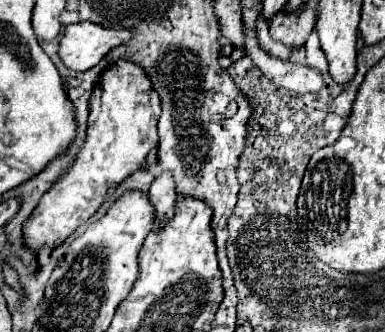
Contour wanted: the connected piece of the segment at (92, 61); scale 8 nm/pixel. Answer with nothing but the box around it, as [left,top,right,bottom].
[60,20,136,72]

